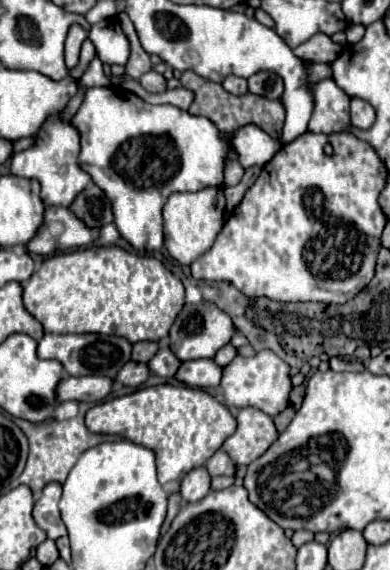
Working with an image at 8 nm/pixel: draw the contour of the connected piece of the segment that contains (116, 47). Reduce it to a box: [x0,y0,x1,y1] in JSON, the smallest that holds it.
[89,18,131,66]

